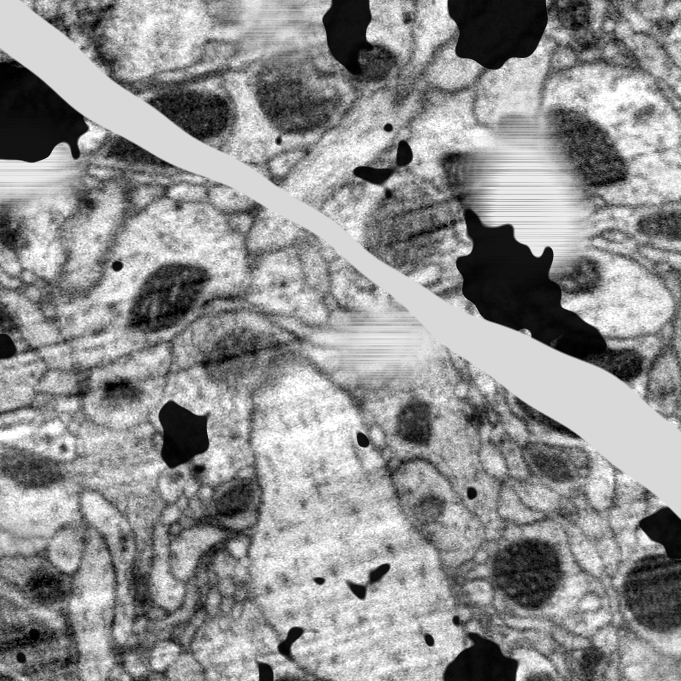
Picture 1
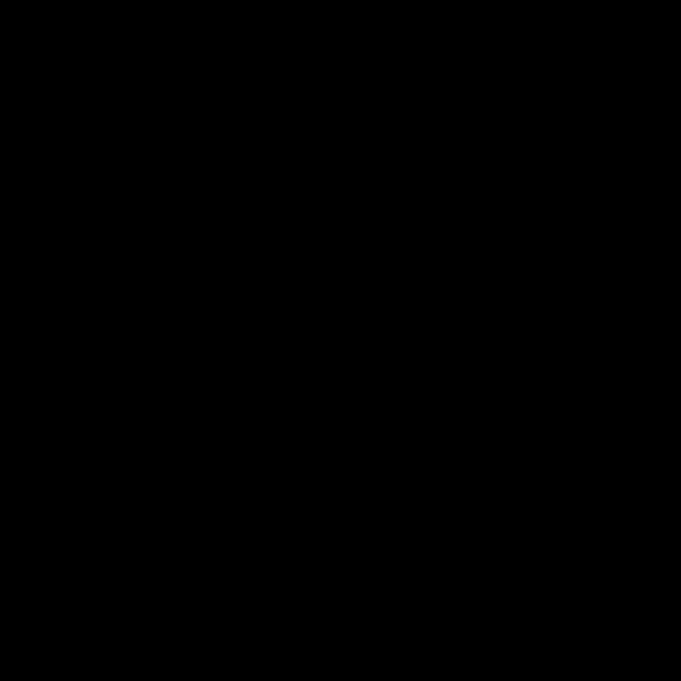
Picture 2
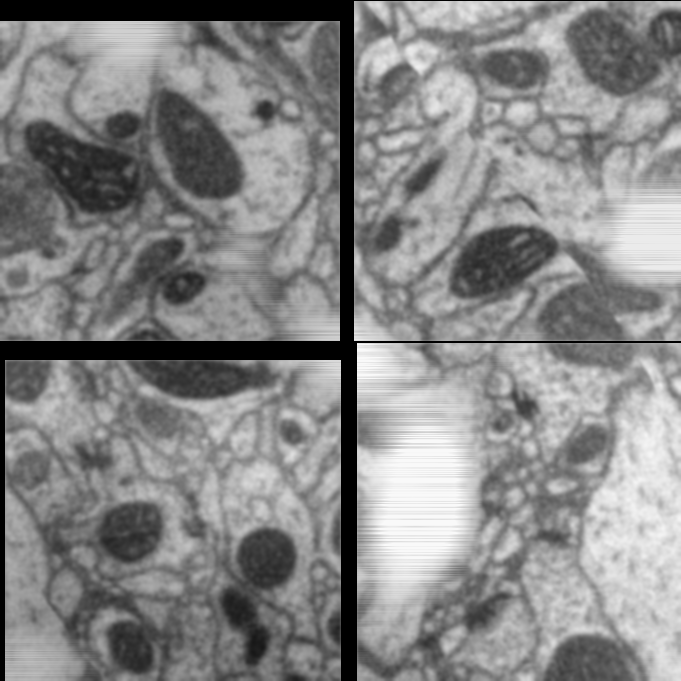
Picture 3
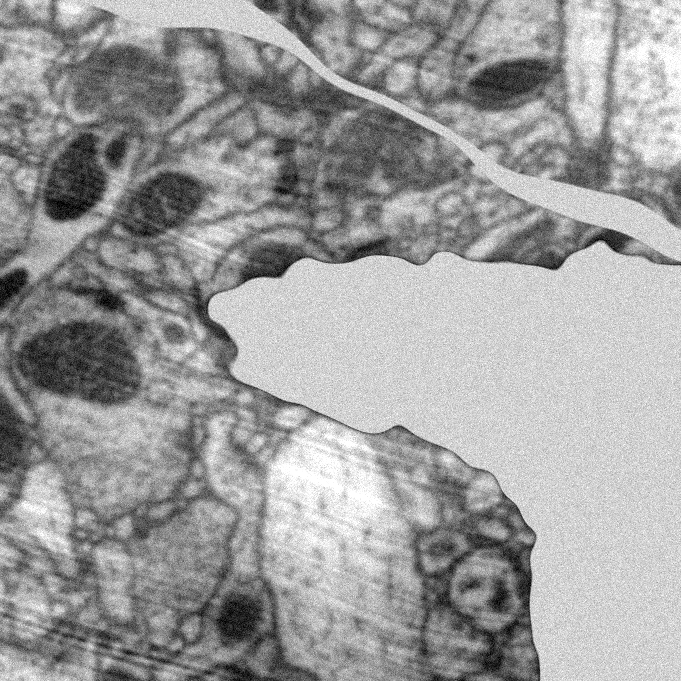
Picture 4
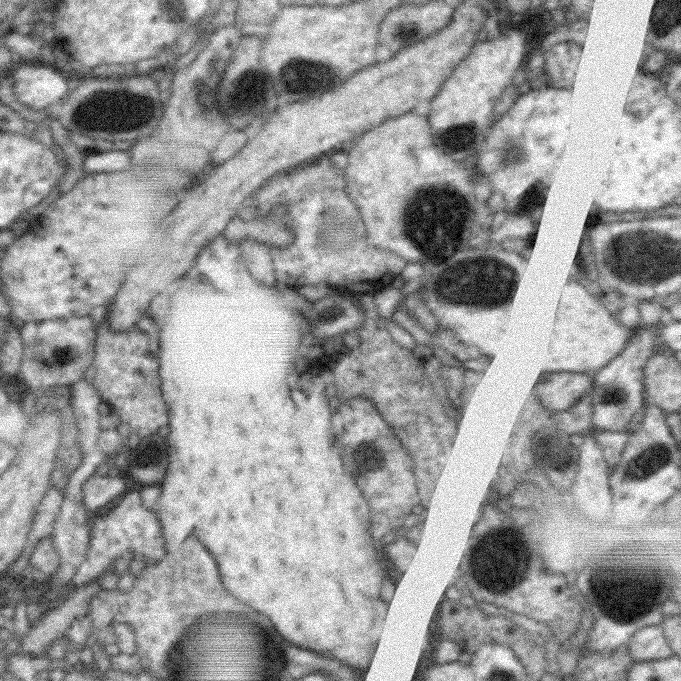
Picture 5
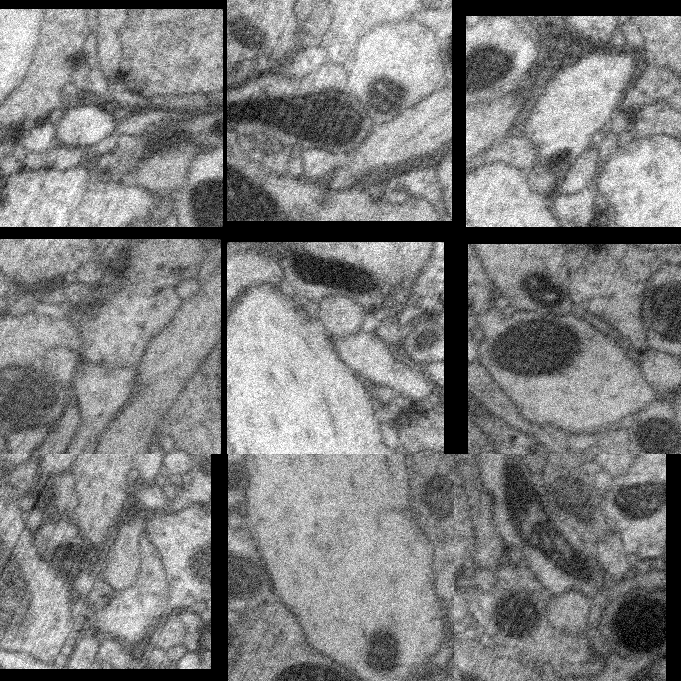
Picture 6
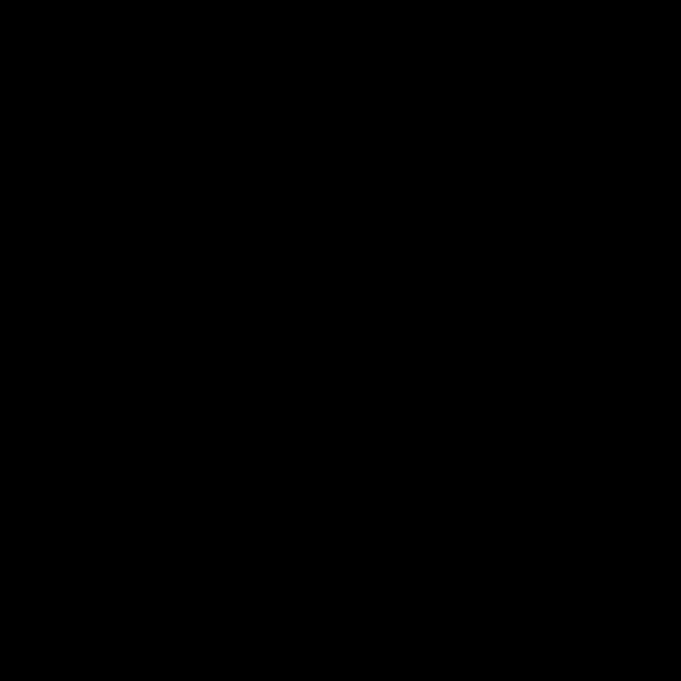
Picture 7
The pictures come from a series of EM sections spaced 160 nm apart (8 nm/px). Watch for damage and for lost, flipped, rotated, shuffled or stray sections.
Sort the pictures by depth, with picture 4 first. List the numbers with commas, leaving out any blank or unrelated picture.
4, 3, 1, 5, 6

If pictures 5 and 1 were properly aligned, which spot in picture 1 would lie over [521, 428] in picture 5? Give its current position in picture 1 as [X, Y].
[532, 459]

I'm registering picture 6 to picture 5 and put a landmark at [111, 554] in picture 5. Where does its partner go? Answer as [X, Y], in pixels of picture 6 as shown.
[190, 566]

